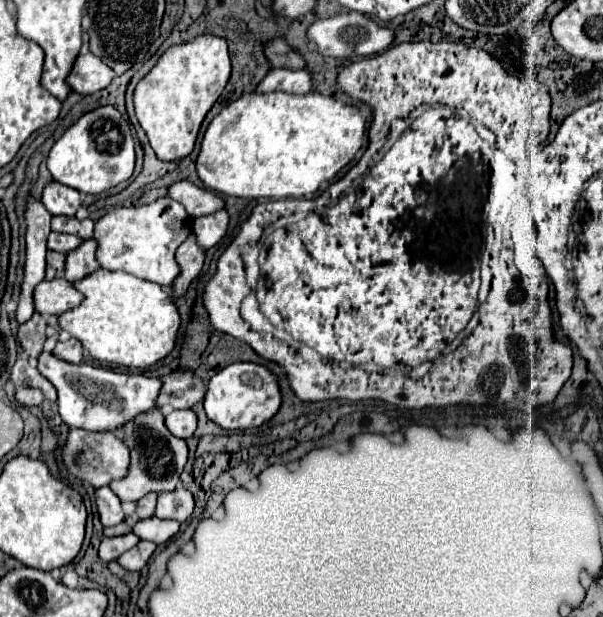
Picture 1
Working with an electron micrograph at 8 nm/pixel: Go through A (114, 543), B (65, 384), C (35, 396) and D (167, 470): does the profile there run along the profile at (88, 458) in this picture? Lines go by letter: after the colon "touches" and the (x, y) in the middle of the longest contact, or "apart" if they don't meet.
A: apart
B: touches (94, 431)
C: apart
D: touches (129, 462)

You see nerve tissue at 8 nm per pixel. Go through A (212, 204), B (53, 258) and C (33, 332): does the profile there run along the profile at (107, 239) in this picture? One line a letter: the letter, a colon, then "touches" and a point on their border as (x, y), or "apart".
A: touches (182, 206)
B: apart
C: apart

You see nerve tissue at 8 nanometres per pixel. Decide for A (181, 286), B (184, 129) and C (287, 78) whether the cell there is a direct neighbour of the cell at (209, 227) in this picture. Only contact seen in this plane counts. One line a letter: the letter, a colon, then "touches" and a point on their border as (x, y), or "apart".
A: touches (197, 240)
B: apart
C: apart

